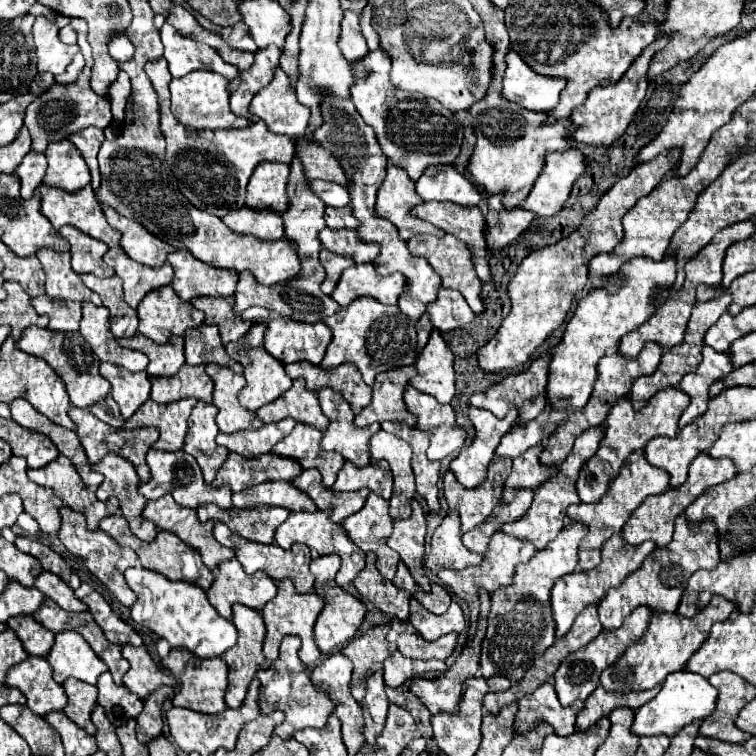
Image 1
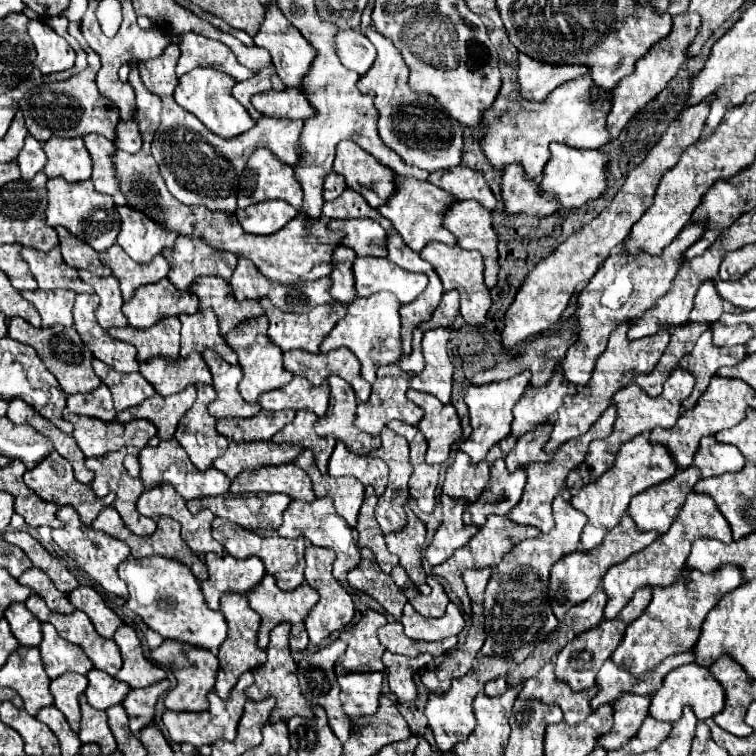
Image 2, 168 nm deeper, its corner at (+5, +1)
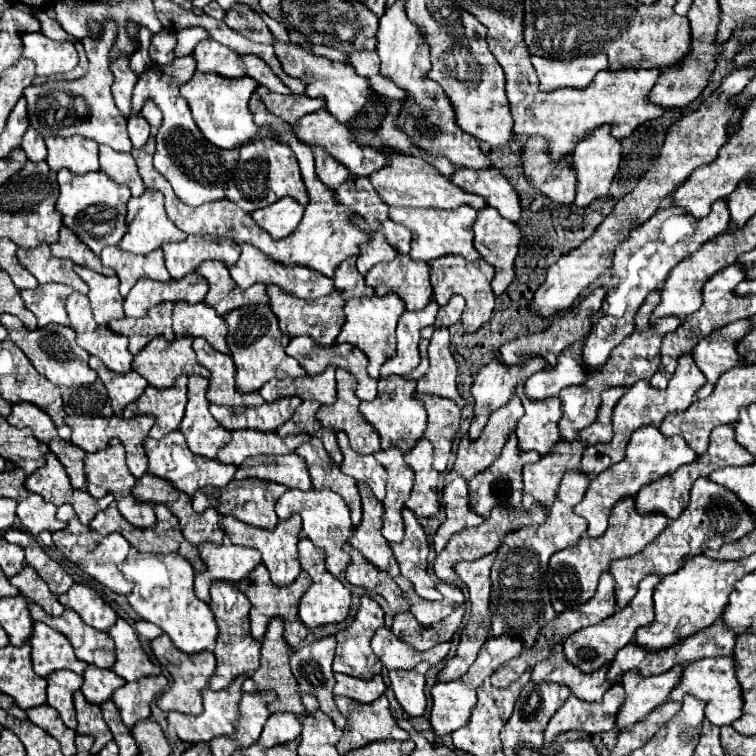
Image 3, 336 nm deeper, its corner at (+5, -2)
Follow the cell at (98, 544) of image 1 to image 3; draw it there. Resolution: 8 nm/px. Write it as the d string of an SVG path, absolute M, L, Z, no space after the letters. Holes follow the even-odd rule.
M61 505L61 507L57 509L57 519L67 523L65 529L53 533L53 543L59 547L59 551L61 551L69 561L73 561L79 569L83 569L87 575L91 575L95 581L99 581L101 585L109 587L111 591L115 591L115 593L119 593L119 595L129 595L131 589L133 589L133 583L123 577L123 573L119 571L119 565L125 561L131 545L129 545L119 533L99 535L97 531L91 531L91 527L83 525L83 523L77 519L77 515L75 515L75 511L73 511L71 505Z

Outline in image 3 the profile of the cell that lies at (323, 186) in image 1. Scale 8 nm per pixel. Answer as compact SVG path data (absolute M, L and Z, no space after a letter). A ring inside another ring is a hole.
M315 147L313 153L315 153L315 173L319 175L319 181L323 185L337 189L343 181L347 181L349 171L341 163L337 163L329 155L325 155L319 147Z

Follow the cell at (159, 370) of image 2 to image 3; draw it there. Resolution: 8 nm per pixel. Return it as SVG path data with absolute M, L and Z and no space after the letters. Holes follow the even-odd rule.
M163 337L153 339L139 355L135 355L133 371L157 389L171 387L179 375L201 375L209 379L209 371L197 363L191 341L191 337L173 339L169 343Z

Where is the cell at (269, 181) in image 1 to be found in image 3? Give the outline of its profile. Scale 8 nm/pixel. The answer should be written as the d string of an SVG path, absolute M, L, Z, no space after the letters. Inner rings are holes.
M253 141L249 145L241 147L241 157L239 157L239 169L241 169L241 181L237 185L231 185L225 195L229 201L239 205L243 211L253 213L255 209L263 209L281 197L293 197L297 203L307 205L309 197L299 173L299 163L291 147L279 141Z

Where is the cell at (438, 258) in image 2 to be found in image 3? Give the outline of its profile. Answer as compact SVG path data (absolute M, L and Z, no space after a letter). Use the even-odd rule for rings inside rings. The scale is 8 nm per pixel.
M447 255L443 259L435 259L429 263L431 267L431 285L433 285L433 295L439 305L445 305L451 295L463 295L467 301L467 307L463 311L461 323L467 333L475 333L483 323L489 321L493 307L495 307L495 295L491 291L491 279L493 279L493 267L491 263L477 259L477 261L467 261L461 255Z

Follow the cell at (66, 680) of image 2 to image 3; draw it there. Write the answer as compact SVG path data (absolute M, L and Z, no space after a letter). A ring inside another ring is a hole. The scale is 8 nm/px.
M55 671L47 677L47 705L59 711L63 723L69 729L77 727L75 707L73 707L73 693L79 691L83 679L71 671Z

